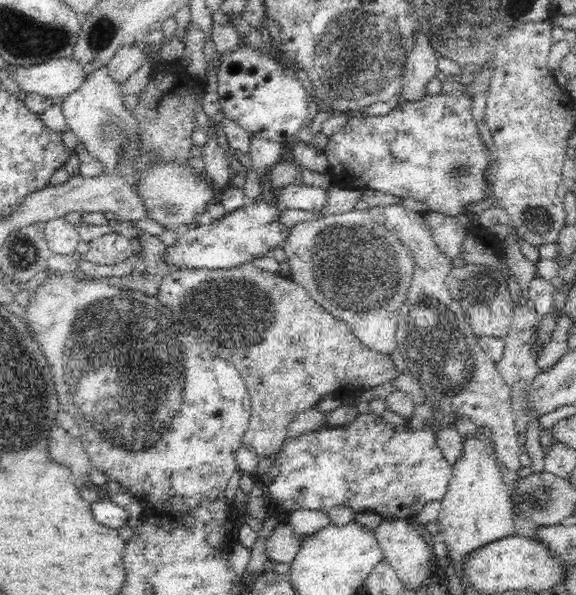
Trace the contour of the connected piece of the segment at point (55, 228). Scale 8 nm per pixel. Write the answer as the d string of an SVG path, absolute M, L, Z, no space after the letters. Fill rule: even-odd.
M64 218L52 219L45 223L45 238L49 248L56 255L72 255L81 239L79 226L72 225Z

